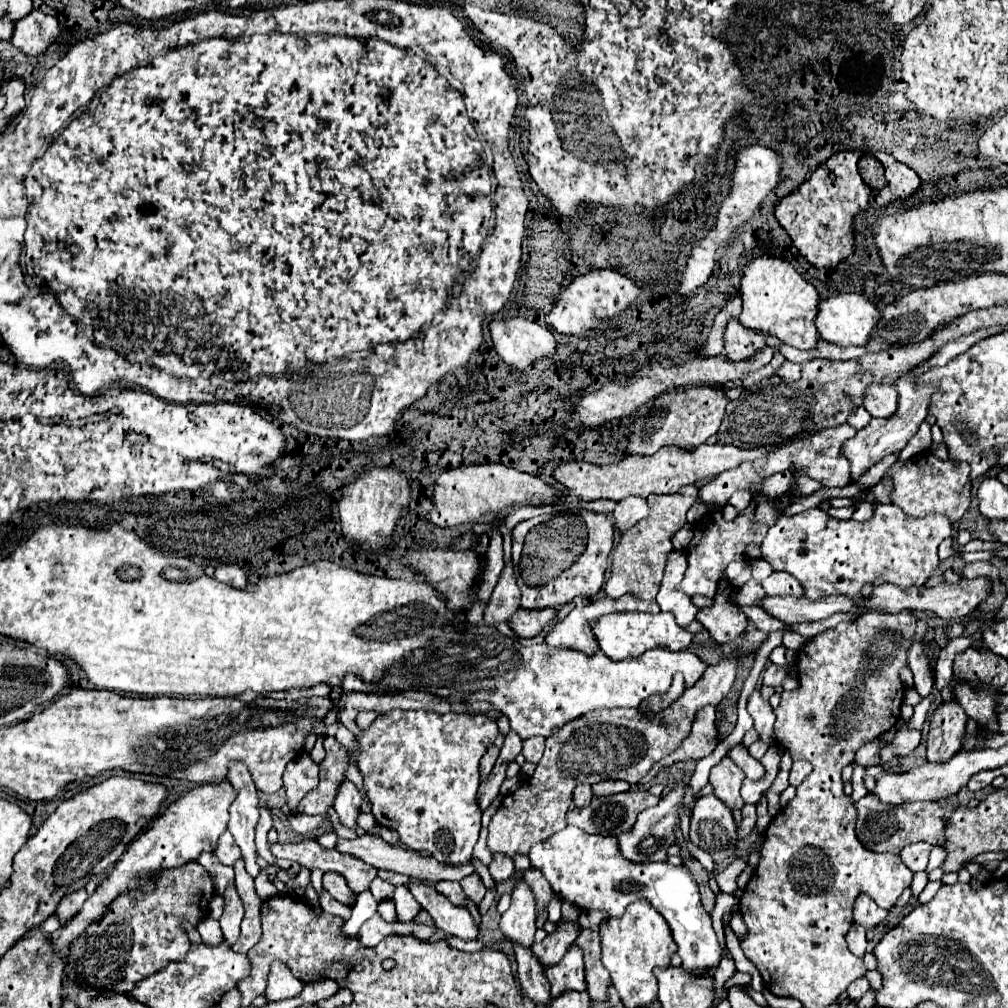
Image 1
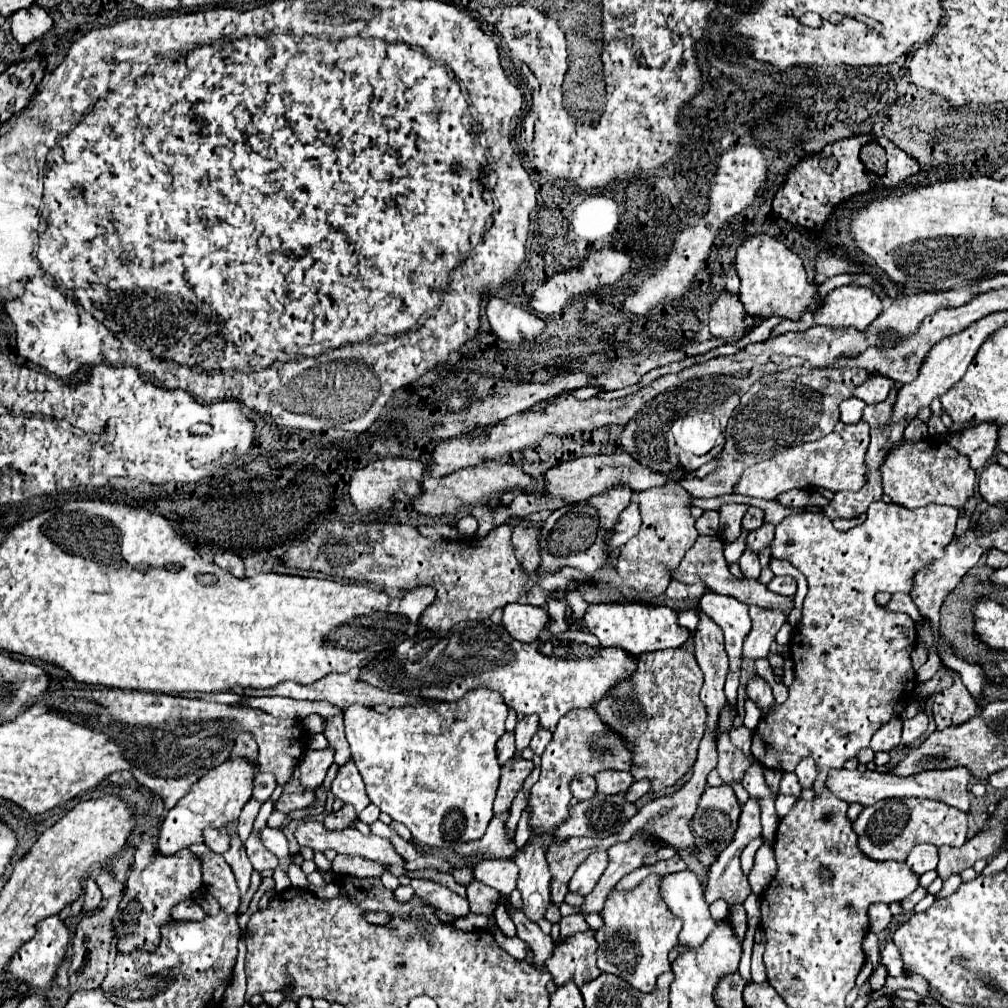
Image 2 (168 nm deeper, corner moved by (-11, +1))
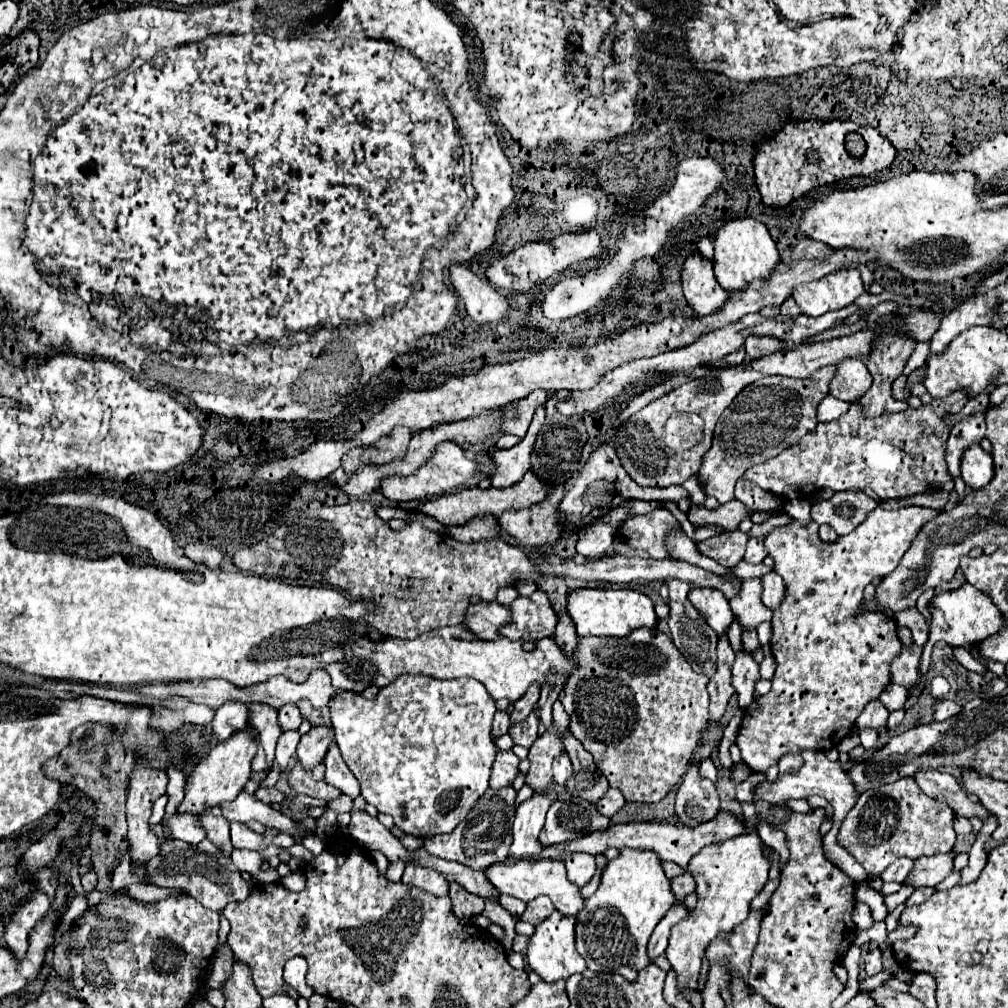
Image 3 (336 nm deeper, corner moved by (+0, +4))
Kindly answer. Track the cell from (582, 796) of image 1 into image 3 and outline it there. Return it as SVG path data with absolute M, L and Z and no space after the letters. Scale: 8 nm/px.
M566 752L560 754L558 758L554 758L552 770L554 770L554 782L558 786L564 786L564 782L572 776L572 764L570 764L570 758L568 758Z

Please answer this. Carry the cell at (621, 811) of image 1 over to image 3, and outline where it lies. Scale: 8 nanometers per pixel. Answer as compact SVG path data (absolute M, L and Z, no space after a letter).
M562 796L550 806L538 842L542 846L552 846L558 842L580 838L594 830L606 830L608 826L610 818L596 814L594 804L572 796Z

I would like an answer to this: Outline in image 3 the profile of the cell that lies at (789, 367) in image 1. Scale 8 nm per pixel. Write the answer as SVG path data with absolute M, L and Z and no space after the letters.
M748 336L746 342L744 342L744 348L746 348L746 354L752 360L756 360L756 358L762 358L764 354L784 350L784 342L780 342L772 336Z

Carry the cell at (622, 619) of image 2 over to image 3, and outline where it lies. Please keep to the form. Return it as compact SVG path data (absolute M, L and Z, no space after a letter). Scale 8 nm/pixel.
M576 588L568 592L570 618L576 624L578 636L624 636L640 626L656 626L656 612L652 600L632 588Z

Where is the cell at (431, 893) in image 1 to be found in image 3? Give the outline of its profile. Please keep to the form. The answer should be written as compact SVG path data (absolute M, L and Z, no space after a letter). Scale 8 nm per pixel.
M410 862L406 866L402 882L418 886L418 888L424 888L424 890L428 890L432 894L438 894L438 896L446 896L448 894L448 882L446 882L446 878L442 874L438 874L436 870L420 866L416 862Z

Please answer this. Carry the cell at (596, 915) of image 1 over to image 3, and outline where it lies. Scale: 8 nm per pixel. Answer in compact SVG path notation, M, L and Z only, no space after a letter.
M748 832L722 842L712 842L690 860L688 868L676 866L674 862L662 862L662 868L670 880L688 872L696 882L694 892L698 896L698 904L690 910L688 918L684 918L680 924L672 928L670 944L666 948L666 958L678 974L680 992L684 988L696 990L698 972L702 966L706 946L718 936L718 932L730 932L734 926L748 918L752 898L768 882L770 858L764 852L758 832Z

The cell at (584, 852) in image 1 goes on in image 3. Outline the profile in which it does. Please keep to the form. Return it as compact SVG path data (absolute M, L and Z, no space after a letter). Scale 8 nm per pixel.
M572 854L572 858L566 858L564 862L568 870L568 880L576 886L586 886L596 872L596 862L590 854Z

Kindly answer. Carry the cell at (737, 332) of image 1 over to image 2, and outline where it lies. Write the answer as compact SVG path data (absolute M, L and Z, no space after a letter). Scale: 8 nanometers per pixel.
M723 293L711 307L709 313L709 329L713 337L725 339L725 343L741 341L753 327L753 317L743 313L743 305L739 305L739 297Z

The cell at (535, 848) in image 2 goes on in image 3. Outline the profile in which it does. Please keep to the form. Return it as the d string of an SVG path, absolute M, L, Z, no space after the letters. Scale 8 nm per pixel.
M536 792L534 796L530 796L518 806L514 828L512 828L512 834L514 834L514 842L510 846L512 856L540 854L542 846L540 842L536 842L536 836L544 826L544 818L550 804L552 804L552 798L548 794Z

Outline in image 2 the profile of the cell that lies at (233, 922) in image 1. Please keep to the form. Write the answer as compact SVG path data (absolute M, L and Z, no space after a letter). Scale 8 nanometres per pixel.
M231 831L231 849L223 857L233 869L233 875L237 879L237 885L239 885L239 891L241 891L241 899L243 899L247 895L247 891L249 891L249 879L251 879L251 873L253 873L253 865L247 859L243 843L239 841L237 833L233 833L233 831Z

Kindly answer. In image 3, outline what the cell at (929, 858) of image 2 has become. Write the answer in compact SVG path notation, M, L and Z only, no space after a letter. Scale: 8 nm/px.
M898 858L894 864L890 864L882 874L882 882L904 882L904 878L908 876L908 870L912 870L914 862L908 858Z

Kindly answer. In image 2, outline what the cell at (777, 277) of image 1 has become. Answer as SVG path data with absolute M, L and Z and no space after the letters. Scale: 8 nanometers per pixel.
M753 235L739 249L735 257L735 269L741 279L741 303L751 317L783 317L797 321L807 309L819 307L821 299L817 285L807 279L803 261L789 251L781 241L769 235Z

